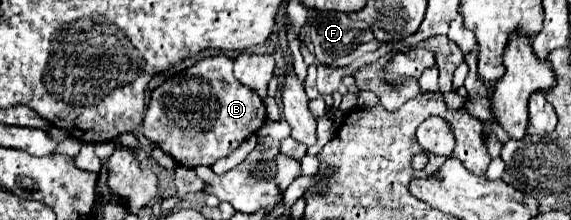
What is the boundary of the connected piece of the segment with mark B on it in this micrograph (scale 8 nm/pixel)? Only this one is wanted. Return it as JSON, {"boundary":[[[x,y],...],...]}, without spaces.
{"boundary":[[[217,55],[197,61],[193,67],[189,67],[187,71],[183,71],[173,79],[167,79],[161,87],[153,91],[151,103],[143,119],[143,133],[155,147],[163,149],[179,165],[199,167],[199,165],[213,165],[217,159],[233,153],[239,147],[239,143],[243,143],[249,135],[257,133],[263,127],[265,119],[267,113],[259,95],[235,79],[233,61],[229,57]]]}

